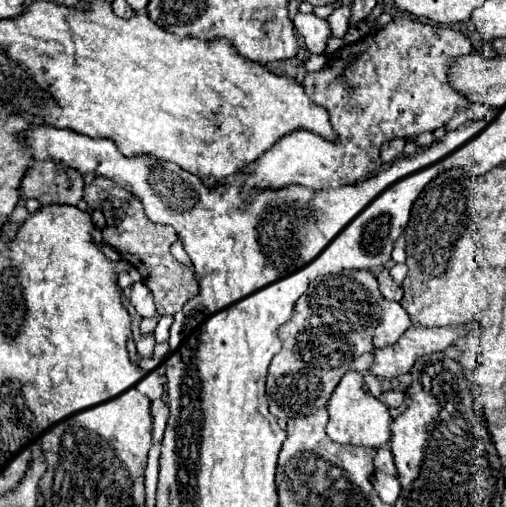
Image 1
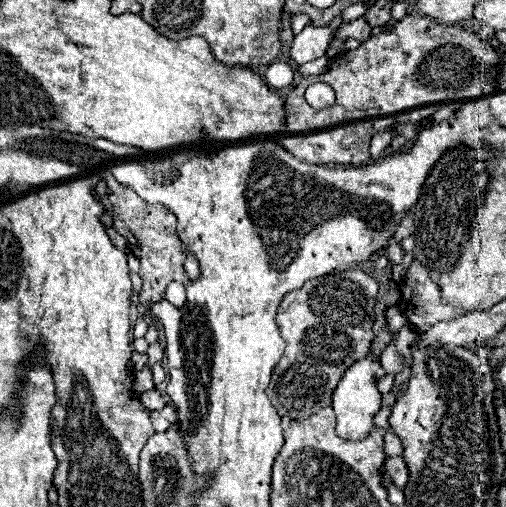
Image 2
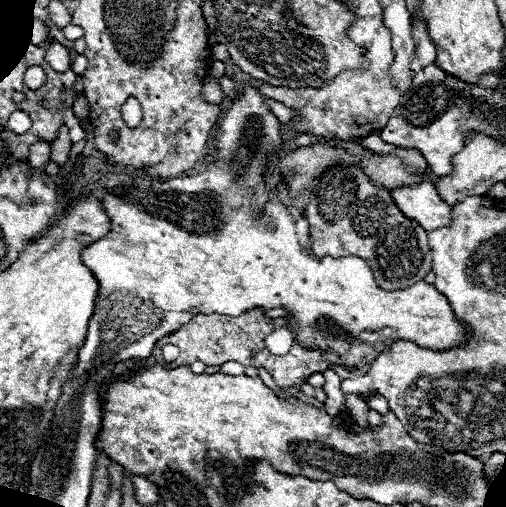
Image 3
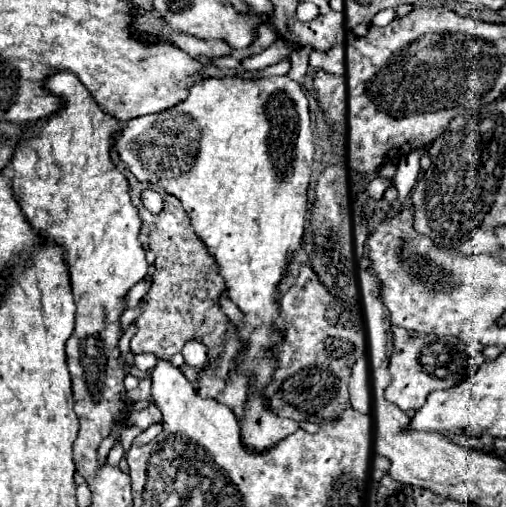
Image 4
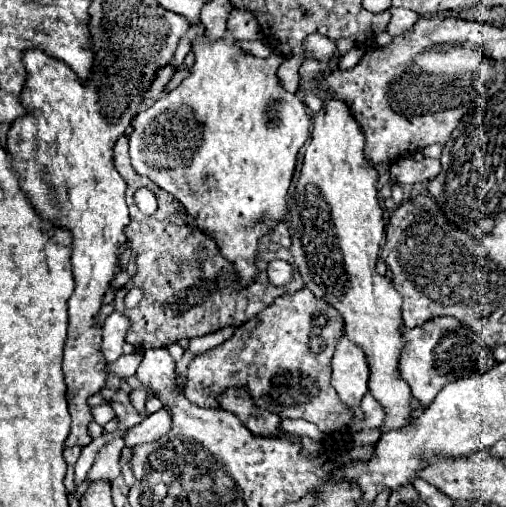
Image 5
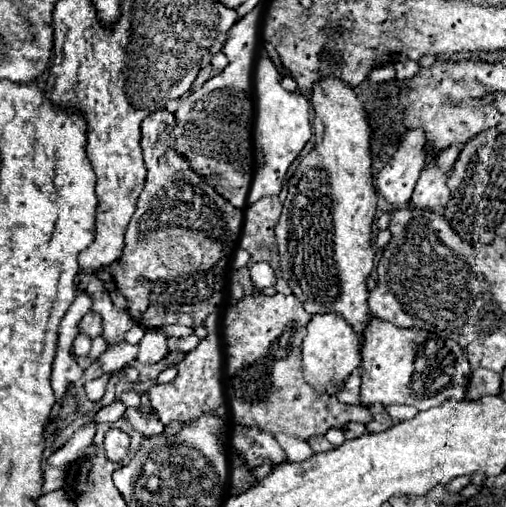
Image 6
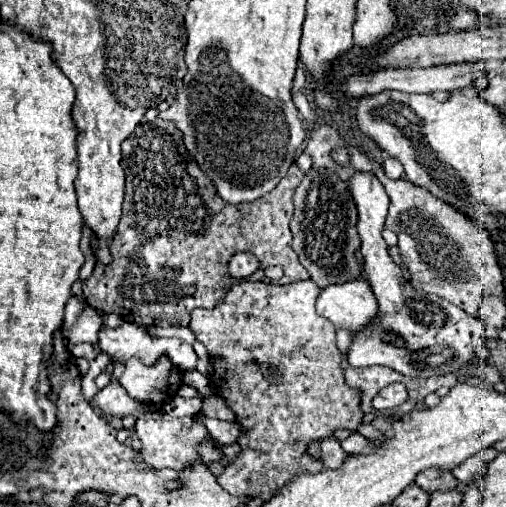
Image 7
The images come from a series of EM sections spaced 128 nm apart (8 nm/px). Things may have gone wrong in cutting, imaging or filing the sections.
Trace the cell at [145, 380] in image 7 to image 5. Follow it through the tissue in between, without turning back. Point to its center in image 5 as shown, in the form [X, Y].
[103, 414]

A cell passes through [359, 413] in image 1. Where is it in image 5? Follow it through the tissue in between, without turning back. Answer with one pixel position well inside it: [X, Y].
[350, 365]

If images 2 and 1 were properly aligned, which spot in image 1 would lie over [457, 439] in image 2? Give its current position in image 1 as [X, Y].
[456, 439]

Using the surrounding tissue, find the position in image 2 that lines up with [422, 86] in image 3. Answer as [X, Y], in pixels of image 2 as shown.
[466, 353]

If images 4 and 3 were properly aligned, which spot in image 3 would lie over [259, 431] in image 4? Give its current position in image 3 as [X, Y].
[420, 315]

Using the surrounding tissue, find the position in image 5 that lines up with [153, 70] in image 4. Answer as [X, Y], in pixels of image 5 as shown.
[145, 70]

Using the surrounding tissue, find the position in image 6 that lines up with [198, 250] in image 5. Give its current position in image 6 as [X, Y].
[212, 244]

